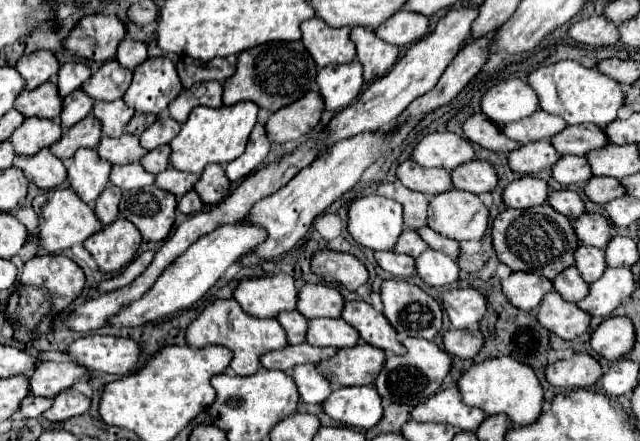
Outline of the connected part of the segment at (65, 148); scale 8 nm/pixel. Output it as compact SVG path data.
M86 116L82 122L66 130L62 138L50 146L50 150L60 160L68 160L76 154L78 148L96 148L100 136L102 136L102 124L94 116Z

